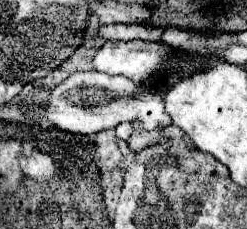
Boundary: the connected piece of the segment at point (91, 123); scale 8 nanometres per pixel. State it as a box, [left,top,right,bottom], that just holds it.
[45,71,171,133]

